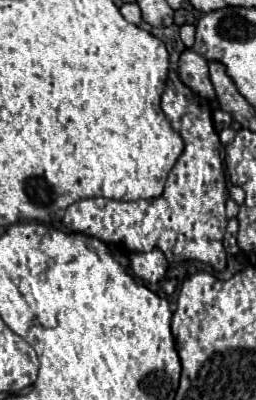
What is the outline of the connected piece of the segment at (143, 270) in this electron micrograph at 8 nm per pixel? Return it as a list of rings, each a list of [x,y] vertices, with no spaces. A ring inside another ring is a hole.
[[[159,248],[145,254],[129,254],[129,264],[134,276],[144,283],[157,284],[167,276],[168,261]]]

